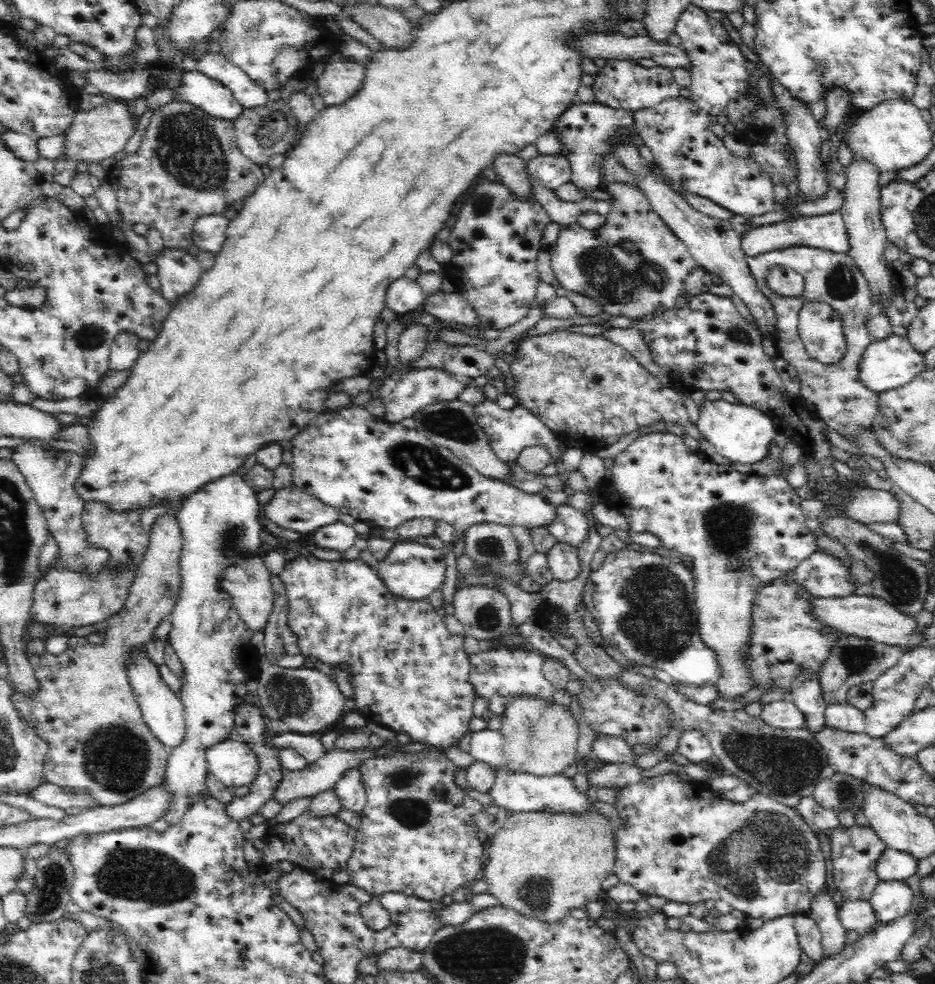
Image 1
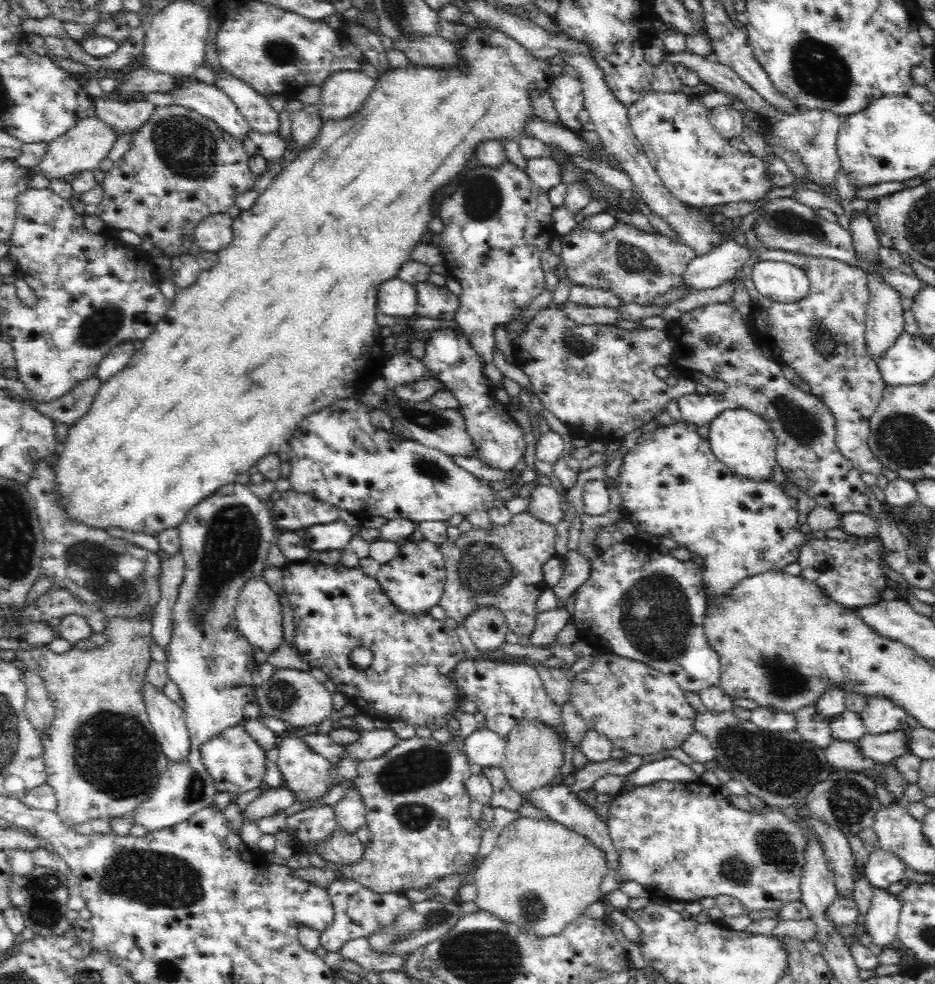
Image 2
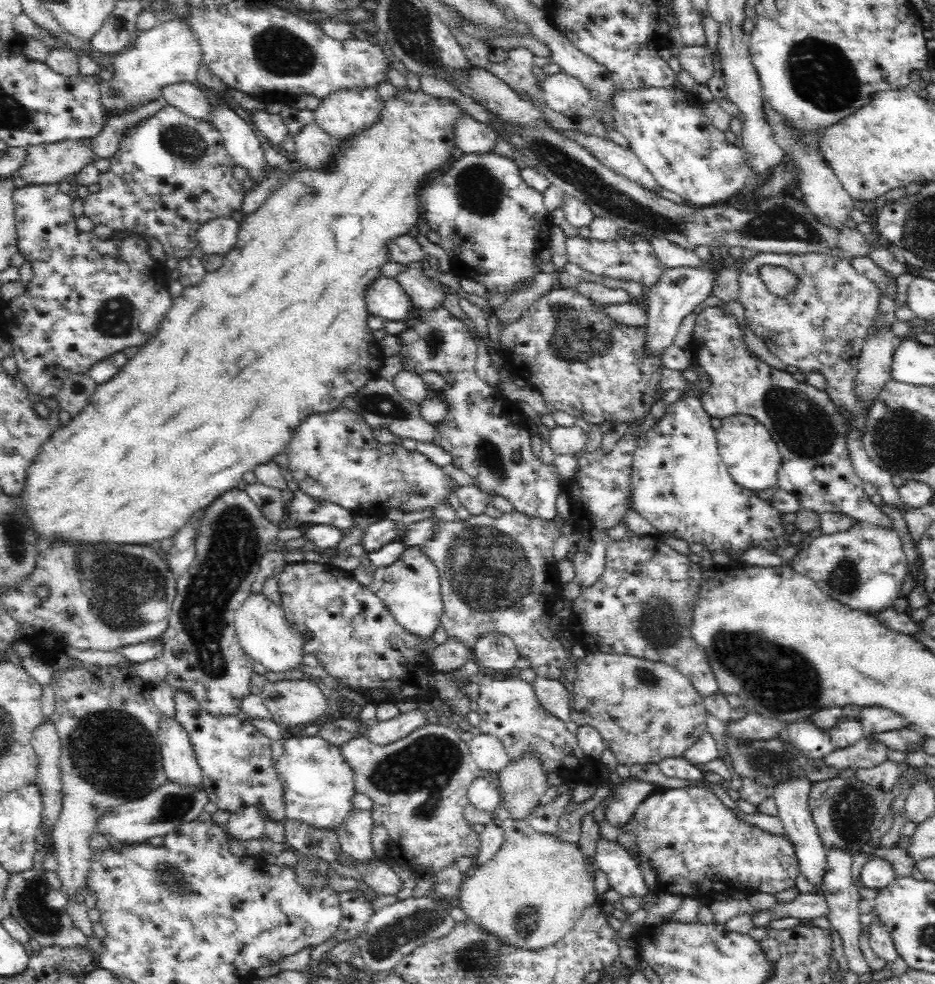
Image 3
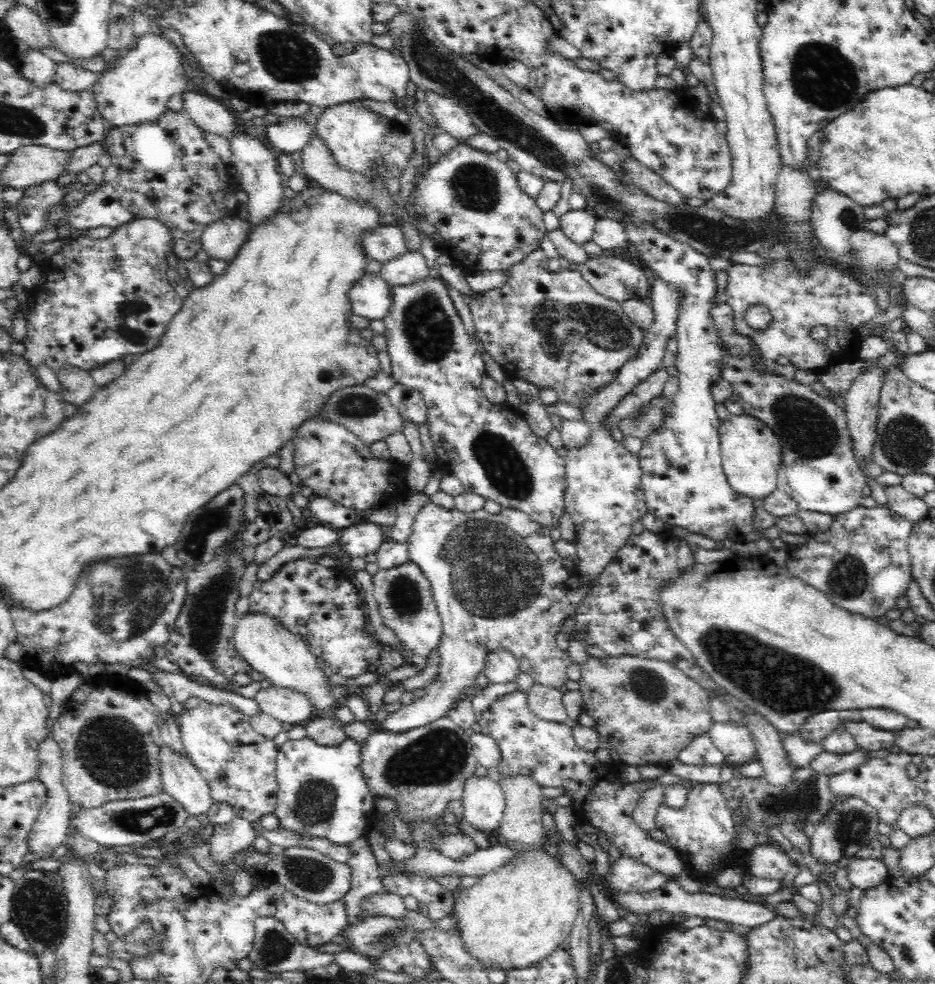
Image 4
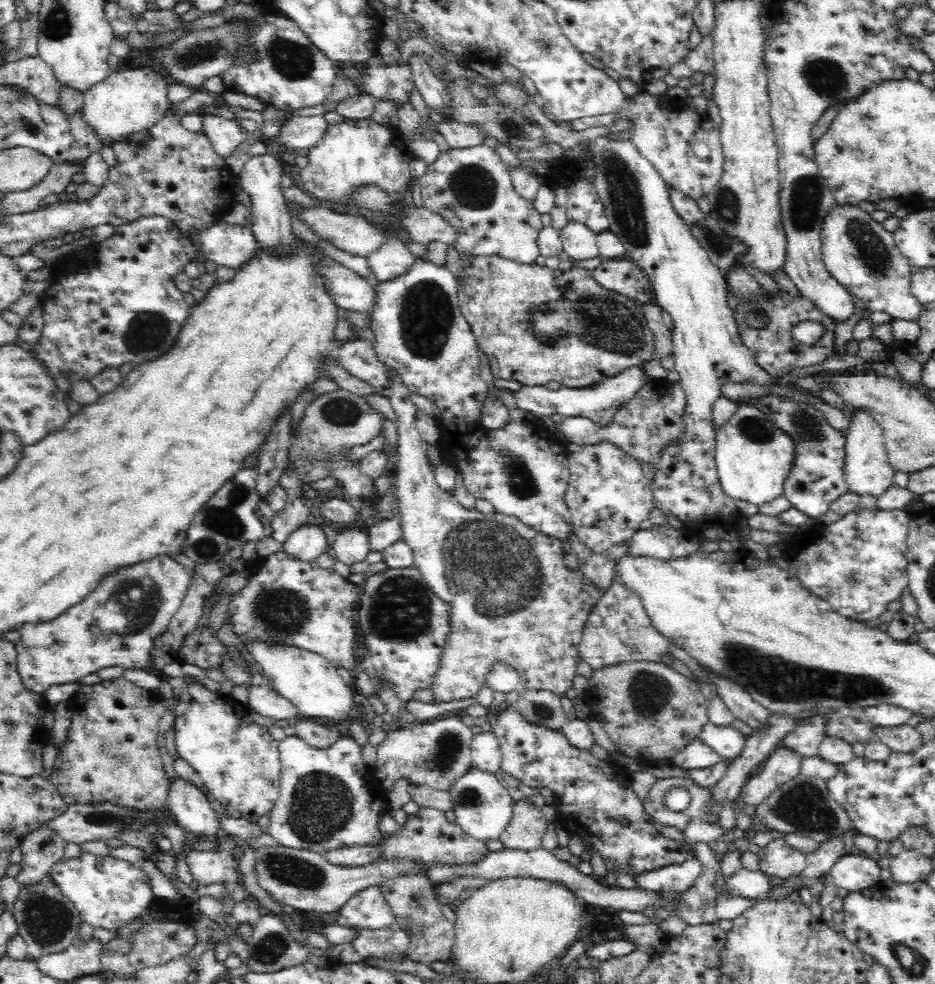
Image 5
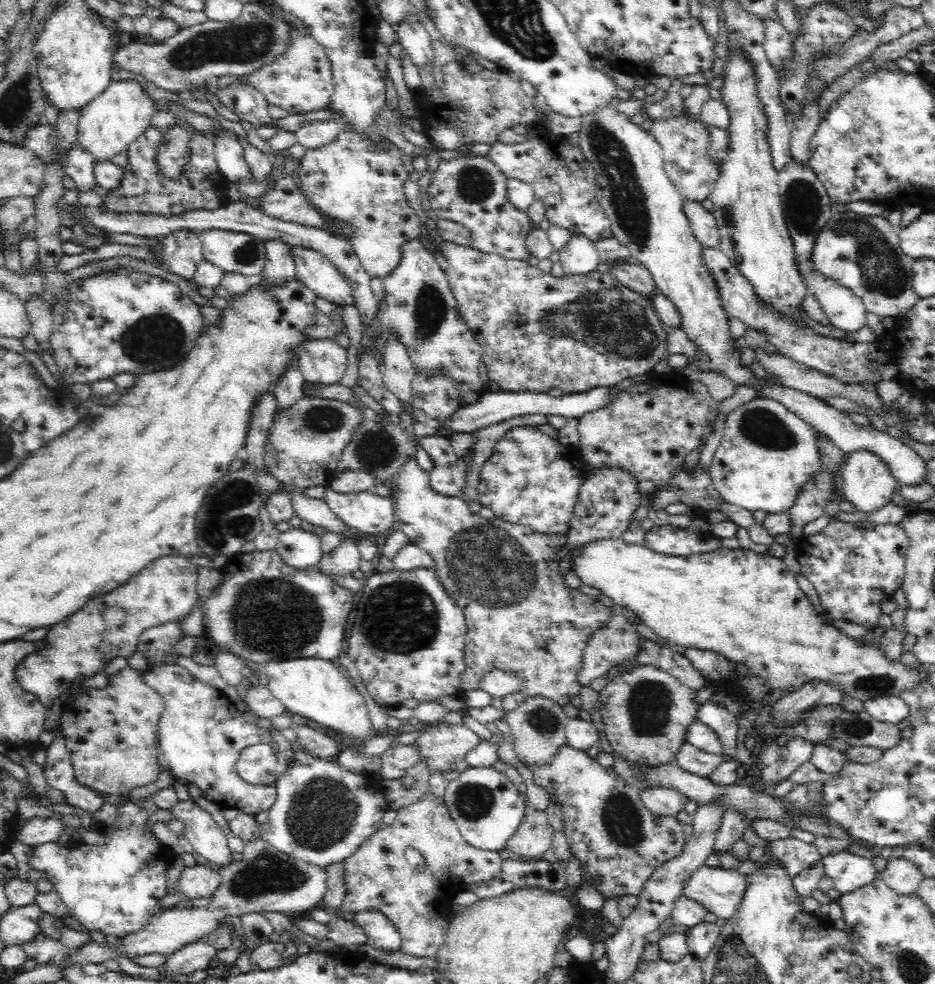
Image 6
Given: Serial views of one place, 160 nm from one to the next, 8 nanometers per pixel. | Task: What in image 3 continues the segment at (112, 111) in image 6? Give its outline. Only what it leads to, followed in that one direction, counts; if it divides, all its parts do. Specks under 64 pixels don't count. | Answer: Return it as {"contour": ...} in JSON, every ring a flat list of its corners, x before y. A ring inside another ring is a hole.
{"contour":[[181,18,158,22,151,29,139,31,133,42,130,48,109,56,112,76,108,80,99,78,101,105,109,115,132,112,154,102,166,86,182,82,197,84,196,74,202,64,202,51,198,41,181,24]]}

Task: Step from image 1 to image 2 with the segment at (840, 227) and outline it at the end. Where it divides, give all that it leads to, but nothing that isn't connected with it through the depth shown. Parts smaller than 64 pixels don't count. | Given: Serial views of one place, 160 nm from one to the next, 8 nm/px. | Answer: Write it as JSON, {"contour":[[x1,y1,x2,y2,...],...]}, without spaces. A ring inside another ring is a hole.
{"contour":[[734,240,712,247,706,254,696,255,682,271,680,282,674,287,700,292,716,288,732,280,738,268,742,268,754,248,740,245]]}

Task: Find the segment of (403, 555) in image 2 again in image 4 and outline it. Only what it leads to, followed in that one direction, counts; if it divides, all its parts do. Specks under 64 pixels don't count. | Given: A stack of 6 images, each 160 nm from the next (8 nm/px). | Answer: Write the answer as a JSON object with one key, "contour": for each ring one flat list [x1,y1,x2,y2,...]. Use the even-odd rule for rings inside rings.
{"contour":[[411,560,392,569,380,569,373,575,373,584,372,594,378,602,382,624,390,628,400,642,396,646,396,652,400,652,404,664,414,664,414,668,420,673,420,670,428,668,426,664,430,660,430,652,440,644,443,633,443,624,431,593,431,584]]}

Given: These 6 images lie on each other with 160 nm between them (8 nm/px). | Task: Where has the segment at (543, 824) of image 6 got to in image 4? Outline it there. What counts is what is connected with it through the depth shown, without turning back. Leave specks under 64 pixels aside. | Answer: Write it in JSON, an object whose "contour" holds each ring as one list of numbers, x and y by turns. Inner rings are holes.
{"contour":[[501,776,498,780,506,797,504,816,497,828,497,836,518,845,534,845,546,839,542,827,542,787,527,776]]}

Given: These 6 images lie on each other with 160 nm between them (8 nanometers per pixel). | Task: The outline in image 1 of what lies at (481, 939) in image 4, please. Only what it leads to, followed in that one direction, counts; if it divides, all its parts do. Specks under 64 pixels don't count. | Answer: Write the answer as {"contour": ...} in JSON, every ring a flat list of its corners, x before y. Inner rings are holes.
{"contour":[[595,806,592,812,588,812,586,816,572,816,571,814,550,814,549,812,510,812,504,826,492,835,489,848,489,859,484,862,484,868,480,873,480,878,488,884,486,895,496,899,498,905,504,909,514,910,514,913,522,915,528,919,536,919,546,925,552,925,562,921,562,918,569,916,574,910,583,908,588,902,598,901,600,891,604,882,613,874,615,861,614,848,614,832,612,832,612,824,610,820]]}

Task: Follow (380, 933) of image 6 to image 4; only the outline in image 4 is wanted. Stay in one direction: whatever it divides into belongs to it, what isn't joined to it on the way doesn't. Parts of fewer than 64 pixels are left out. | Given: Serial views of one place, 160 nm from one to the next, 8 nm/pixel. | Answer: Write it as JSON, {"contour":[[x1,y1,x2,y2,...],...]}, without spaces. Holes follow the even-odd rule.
{"contour":[[362,836,356,842,348,844,348,847,351,854,346,863,351,867,353,880,349,892,342,898,342,903,346,907,347,924,356,924,364,920,366,914,362,902,371,900,384,889,368,837]]}

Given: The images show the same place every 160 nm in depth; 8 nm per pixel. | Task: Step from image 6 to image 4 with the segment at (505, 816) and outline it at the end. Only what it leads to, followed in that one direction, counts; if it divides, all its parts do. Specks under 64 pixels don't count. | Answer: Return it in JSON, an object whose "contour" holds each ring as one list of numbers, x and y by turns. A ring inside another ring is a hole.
{"contour":[[470,775,463,782,461,818,474,830,494,832,500,826,506,797,498,781,487,776]]}

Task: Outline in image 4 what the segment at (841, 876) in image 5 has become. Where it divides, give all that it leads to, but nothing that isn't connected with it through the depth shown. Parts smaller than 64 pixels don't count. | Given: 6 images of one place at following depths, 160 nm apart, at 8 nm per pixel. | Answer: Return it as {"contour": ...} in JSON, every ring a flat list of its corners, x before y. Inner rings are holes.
{"contour":[[859,858,846,864,846,878,853,888,860,890,874,888,886,882,888,877,888,870,880,858]]}

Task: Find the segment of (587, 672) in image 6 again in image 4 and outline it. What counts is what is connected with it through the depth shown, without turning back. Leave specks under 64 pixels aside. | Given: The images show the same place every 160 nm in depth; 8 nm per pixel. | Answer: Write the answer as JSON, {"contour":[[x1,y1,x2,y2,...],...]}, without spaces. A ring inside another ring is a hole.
{"contour":[[644,530,642,534,629,537,625,546,613,556,598,576,598,584,590,590,588,596,580,602,576,610,576,639,592,658,616,658,624,655,642,656,650,660,663,660,678,667,689,678,698,682,706,692,716,692,718,686,696,664,691,652,676,638,663,620,655,596,662,583,680,569,694,564,694,552,690,544,668,531,654,534],[638,630,647,630,652,634,655,644,649,651,641,653,632,645,630,636]]}

